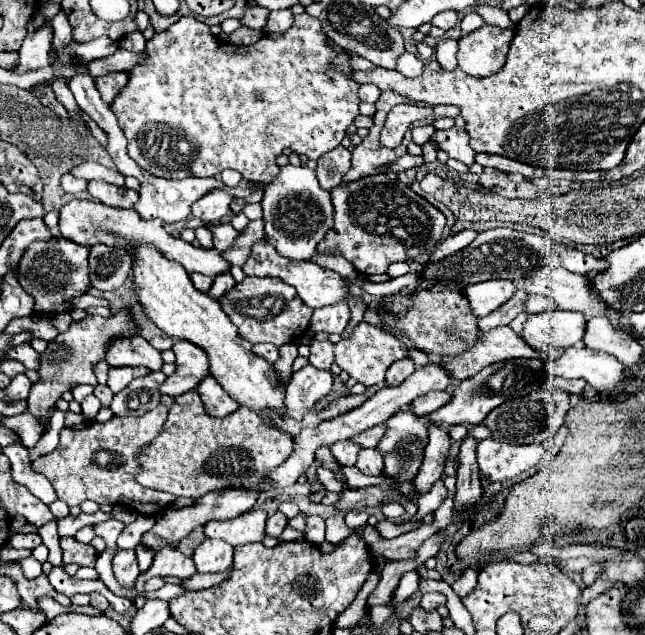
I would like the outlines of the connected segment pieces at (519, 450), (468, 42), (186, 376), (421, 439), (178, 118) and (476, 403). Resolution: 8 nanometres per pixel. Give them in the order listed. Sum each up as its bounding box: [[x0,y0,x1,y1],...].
[[476,439,544,481],[458,25,512,77],[160,339,208,397],[378,409,428,483],[112,15,360,183],[428,359,548,425]]

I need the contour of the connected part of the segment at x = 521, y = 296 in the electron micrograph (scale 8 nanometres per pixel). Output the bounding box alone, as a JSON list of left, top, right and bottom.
[478,289,528,331]

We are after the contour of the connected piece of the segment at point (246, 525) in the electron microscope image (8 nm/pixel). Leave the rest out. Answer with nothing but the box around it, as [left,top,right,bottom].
[204,509,266,547]

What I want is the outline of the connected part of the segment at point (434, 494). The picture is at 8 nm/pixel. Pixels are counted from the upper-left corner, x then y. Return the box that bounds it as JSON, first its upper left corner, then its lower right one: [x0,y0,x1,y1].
[411,479,448,522]

